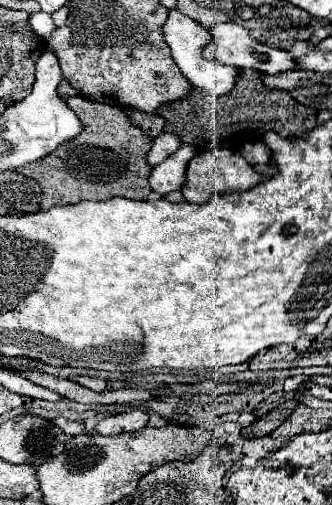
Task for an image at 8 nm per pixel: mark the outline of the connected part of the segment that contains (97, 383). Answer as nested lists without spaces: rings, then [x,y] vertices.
[[[76,376],[74,382],[90,388],[90,390],[94,390],[94,392],[104,392],[106,386],[108,386],[106,380],[102,380],[102,378],[88,378],[88,376]]]

